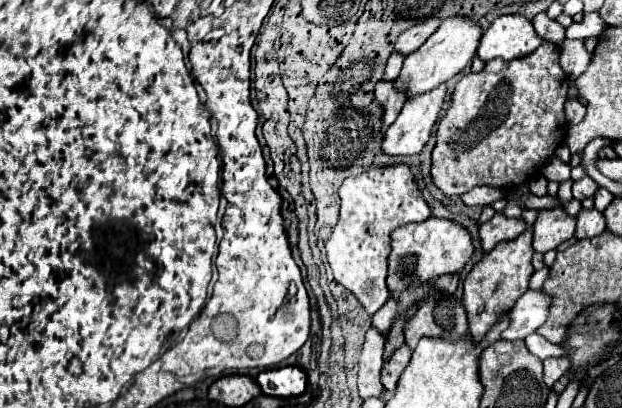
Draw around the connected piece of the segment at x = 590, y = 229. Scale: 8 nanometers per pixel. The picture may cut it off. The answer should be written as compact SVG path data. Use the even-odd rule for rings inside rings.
M592 208L592 210L580 210L576 214L576 234L574 234L576 240L600 236L600 232L604 232L604 230L606 230L606 220L604 220L602 212L596 212Z

